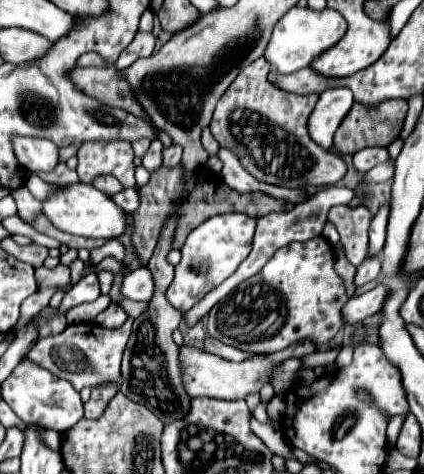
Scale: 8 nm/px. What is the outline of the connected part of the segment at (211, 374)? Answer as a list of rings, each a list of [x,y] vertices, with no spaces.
[[[295,342],[293,346],[287,346],[285,350],[269,354],[269,356],[255,356],[245,362],[229,362],[229,360],[223,360],[201,348],[181,346],[181,378],[185,382],[185,392],[189,396],[237,400],[237,398],[245,398],[251,392],[259,392],[261,386],[269,380],[275,364],[283,362],[285,358],[303,358],[307,354],[315,352],[315,348],[317,346],[313,346],[313,342]]]

